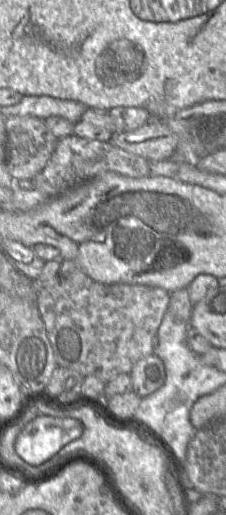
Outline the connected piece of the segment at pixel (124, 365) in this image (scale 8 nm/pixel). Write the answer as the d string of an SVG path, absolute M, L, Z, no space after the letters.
M63 259L59 275L49 285L38 285L37 307L58 366L83 376L94 375L107 383L119 374L130 374L134 365L150 356L157 345L157 332L170 302L170 293L141 284L102 284L85 274L73 260Z

